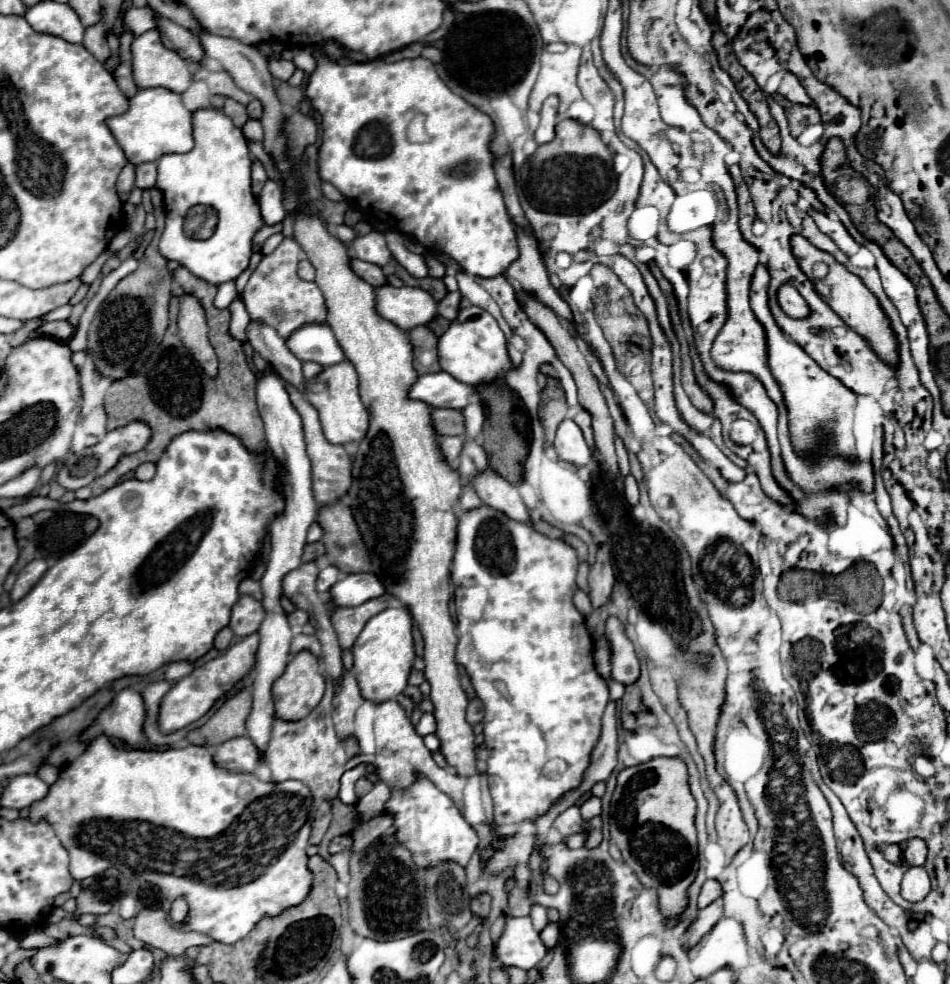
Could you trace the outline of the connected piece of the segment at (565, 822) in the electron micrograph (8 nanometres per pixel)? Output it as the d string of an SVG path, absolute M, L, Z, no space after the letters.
M575 805L569 807L565 813L561 813L561 815L557 817L557 821L553 823L553 827L559 829L565 837L583 831L583 825L585 825L585 821L583 821L583 817L581 817L581 813L579 813L579 807L575 807Z

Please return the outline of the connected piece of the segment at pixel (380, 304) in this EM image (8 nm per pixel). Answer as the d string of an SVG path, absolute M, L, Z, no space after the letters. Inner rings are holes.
M379 287L377 293L377 311L387 321L409 331L419 325L429 325L437 315L437 301L431 293L419 287Z

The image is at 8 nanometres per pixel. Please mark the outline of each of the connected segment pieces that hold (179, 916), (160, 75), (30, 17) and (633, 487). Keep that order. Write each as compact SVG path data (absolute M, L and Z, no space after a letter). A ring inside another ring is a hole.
M185 899L173 901L173 905L171 905L171 921L175 925L181 925L185 917L187 917L187 903L185 903Z
M157 29L135 37L131 51L133 77L139 87L165 87L175 93L183 93L193 83L191 65L163 45Z
M41 1L29 7L29 13L25 13L25 19L39 33L53 33L69 43L81 43L85 35L85 27L79 15L67 3Z
M633 475L625 477L625 495L627 495L627 501L631 505L639 503L639 485L637 485L637 481L635 481Z

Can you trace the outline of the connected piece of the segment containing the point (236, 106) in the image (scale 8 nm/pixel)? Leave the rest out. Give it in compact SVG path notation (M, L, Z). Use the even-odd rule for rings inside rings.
M227 99L227 101L225 101L223 113L225 113L225 115L227 115L227 117L237 125L237 127L243 127L243 125L245 125L245 121L249 119L249 117L247 117L245 107L243 107L241 103L233 101L233 99Z

